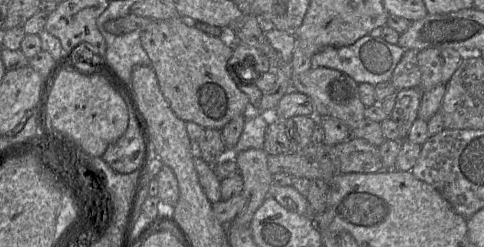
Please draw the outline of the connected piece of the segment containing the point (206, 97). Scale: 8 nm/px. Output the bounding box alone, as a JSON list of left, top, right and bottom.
[141,17,250,130]

